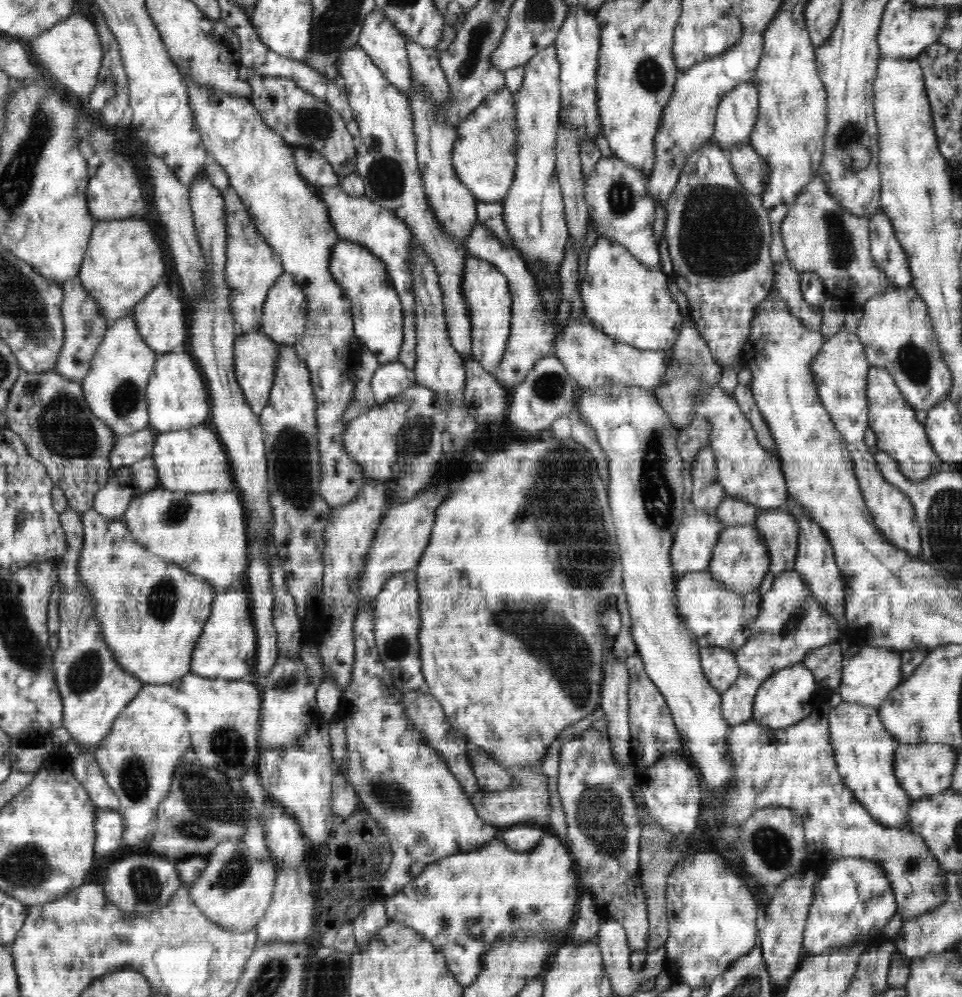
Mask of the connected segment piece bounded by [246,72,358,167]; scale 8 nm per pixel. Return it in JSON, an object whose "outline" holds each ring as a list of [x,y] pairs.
{"outline":[[[256,72],[248,78],[252,85],[250,103],[258,109],[264,123],[288,144],[318,151],[332,166],[356,160],[357,139],[348,132],[344,119],[326,102],[294,84],[288,77],[260,76]]]}

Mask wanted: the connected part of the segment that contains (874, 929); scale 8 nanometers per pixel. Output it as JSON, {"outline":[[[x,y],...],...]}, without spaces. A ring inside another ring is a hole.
{"outline":[[[856,856],[840,858],[828,866],[826,873],[816,885],[803,934],[804,950],[811,952],[812,955],[819,955],[830,949],[847,947],[862,941],[866,943],[866,948],[876,946],[878,942],[888,939],[883,935],[882,928],[888,924],[896,912],[895,894],[882,868],[870,860]]]}

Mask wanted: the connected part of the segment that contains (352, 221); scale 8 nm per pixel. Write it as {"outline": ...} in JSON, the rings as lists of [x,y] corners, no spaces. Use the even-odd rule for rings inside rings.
{"outline":[[[339,184],[330,188],[316,187],[314,190],[328,207],[328,215],[334,225],[334,231],[338,233],[338,238],[364,245],[386,265],[386,271],[390,275],[392,287],[400,297],[404,313],[404,340],[398,360],[404,364],[405,368],[414,369],[417,361],[416,313],[414,312],[416,301],[414,300],[414,291],[412,291],[412,269],[410,269],[410,261],[408,261],[412,254],[412,231],[404,220],[396,217],[392,210],[381,208],[378,203],[370,200],[365,194],[359,197],[350,196],[342,190]]]}

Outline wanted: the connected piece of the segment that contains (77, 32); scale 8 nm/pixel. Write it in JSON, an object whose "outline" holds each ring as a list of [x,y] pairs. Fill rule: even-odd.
{"outline":[[[72,14],[67,20],[31,38],[30,56],[34,63],[50,72],[52,79],[83,105],[87,103],[89,94],[97,83],[102,64],[104,51],[98,34],[95,22],[81,14]]]}

